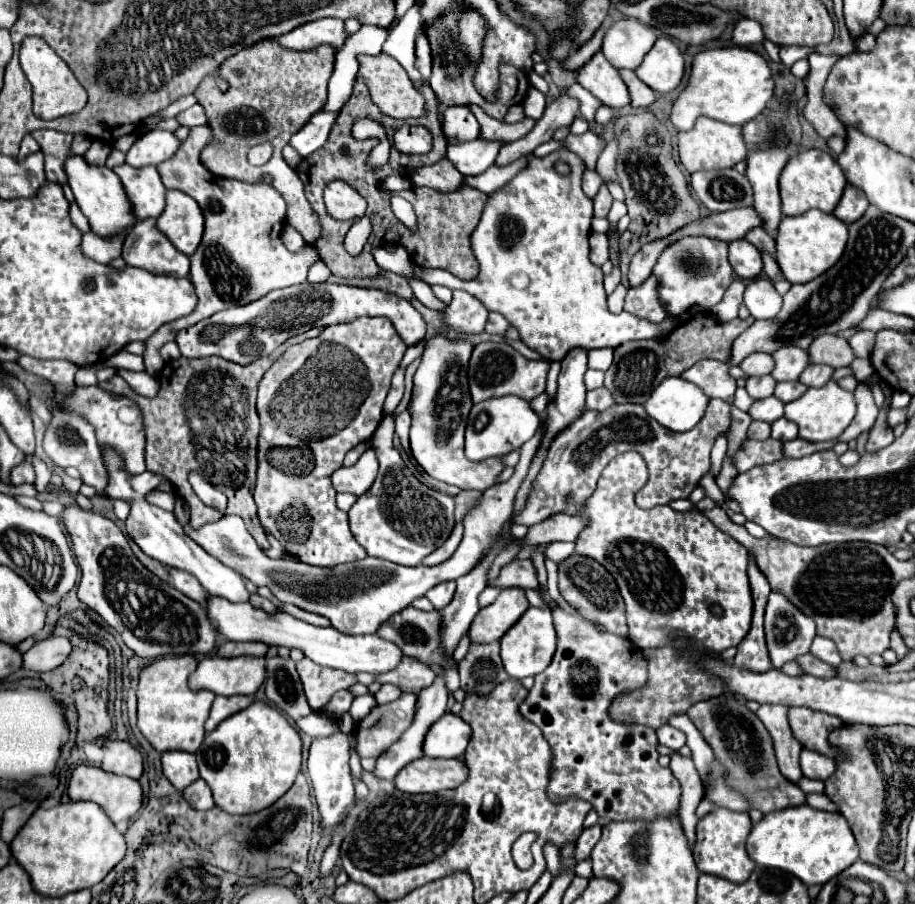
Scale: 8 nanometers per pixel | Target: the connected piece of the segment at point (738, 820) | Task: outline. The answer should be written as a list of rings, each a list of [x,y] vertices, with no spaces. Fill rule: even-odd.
[[[715,808],[707,816],[703,816],[697,824],[697,840],[693,844],[695,864],[703,874],[713,874],[725,878],[733,884],[743,884],[755,862],[745,852],[745,840],[751,832],[751,820],[747,812],[731,812],[727,808]]]

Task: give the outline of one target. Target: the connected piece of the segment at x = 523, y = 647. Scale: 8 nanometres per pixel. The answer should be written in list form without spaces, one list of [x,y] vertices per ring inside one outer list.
[[[529,608],[501,638],[501,660],[511,678],[525,678],[543,672],[555,652],[555,628],[549,608]]]

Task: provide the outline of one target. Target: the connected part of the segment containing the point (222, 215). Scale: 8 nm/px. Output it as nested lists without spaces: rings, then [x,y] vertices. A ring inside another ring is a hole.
[[[195,126],[189,130],[187,140],[179,146],[175,156],[157,166],[165,188],[185,192],[201,206],[205,216],[205,232],[199,248],[195,254],[191,254],[189,278],[199,296],[197,308],[189,316],[163,324],[151,338],[145,340],[145,369],[152,376],[157,376],[165,366],[164,361],[157,361],[157,350],[171,342],[181,328],[205,320],[215,312],[245,306],[271,290],[303,284],[309,272],[309,256],[319,256],[319,252],[311,246],[299,252],[289,252],[283,246],[281,230],[285,226],[285,202],[271,185],[271,176],[264,175],[260,183],[249,184],[211,174],[199,160],[199,152],[207,142],[211,142],[209,128]]]

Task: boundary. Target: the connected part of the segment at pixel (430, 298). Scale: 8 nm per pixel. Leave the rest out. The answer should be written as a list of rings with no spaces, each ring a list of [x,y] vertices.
[[[411,280],[409,286],[413,288],[413,292],[415,292],[415,296],[417,296],[417,300],[419,300],[421,304],[425,304],[425,306],[431,308],[431,310],[443,310],[445,304],[433,296],[431,286],[427,286],[427,284],[421,282],[421,280]]]

